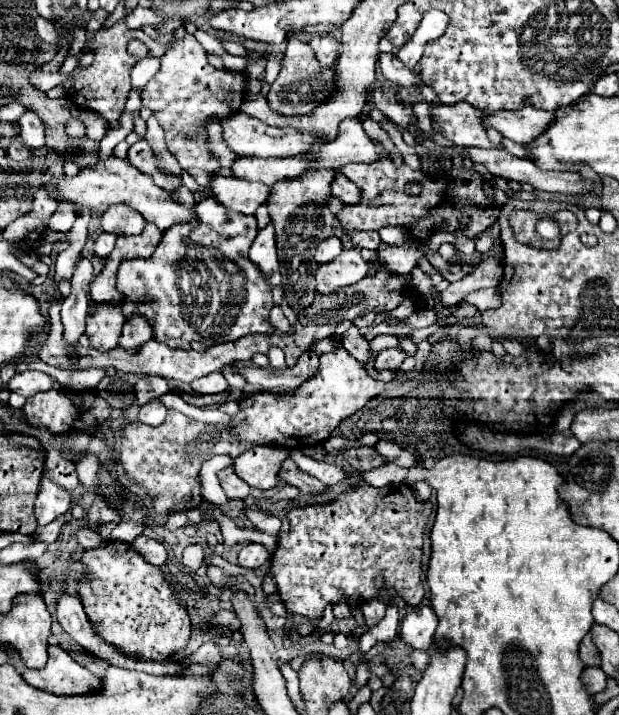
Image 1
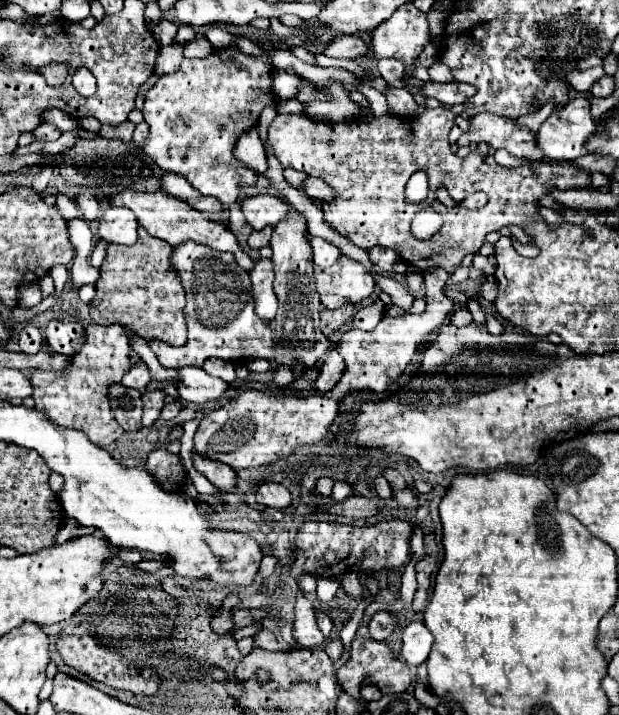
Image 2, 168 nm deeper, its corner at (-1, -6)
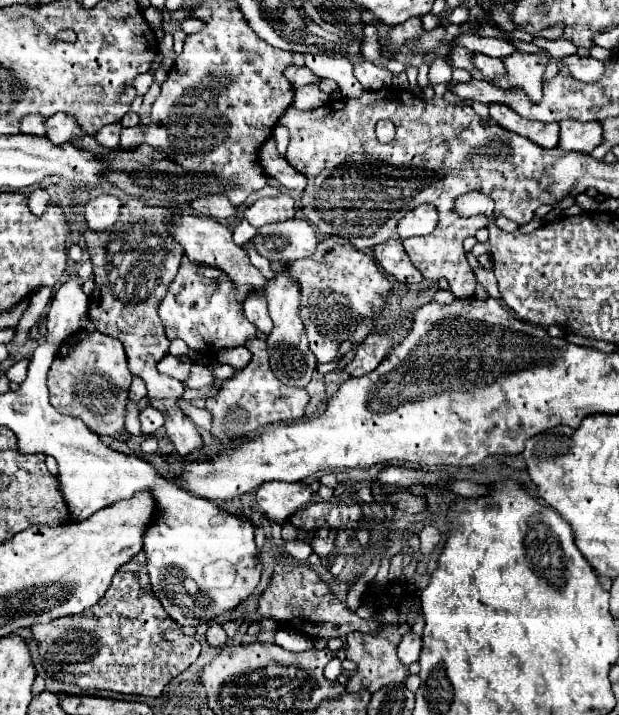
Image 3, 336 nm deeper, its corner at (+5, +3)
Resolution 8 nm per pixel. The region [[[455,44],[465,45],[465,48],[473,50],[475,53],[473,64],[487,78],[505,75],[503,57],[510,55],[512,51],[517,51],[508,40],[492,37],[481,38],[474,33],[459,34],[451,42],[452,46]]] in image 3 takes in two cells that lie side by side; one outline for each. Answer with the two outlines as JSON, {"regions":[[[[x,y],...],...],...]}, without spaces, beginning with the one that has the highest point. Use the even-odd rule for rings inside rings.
{"regions":[[[[459,34],[451,45],[465,45],[465,48],[473,50],[474,53],[484,54],[484,56],[503,58],[510,55],[512,51],[517,49],[508,40],[502,40],[500,38],[486,37],[481,38],[478,35],[473,34]]],[[[475,53],[473,64],[475,64],[479,72],[484,74],[487,78],[495,78],[495,76],[505,75],[503,58],[484,56],[484,54]]]]}

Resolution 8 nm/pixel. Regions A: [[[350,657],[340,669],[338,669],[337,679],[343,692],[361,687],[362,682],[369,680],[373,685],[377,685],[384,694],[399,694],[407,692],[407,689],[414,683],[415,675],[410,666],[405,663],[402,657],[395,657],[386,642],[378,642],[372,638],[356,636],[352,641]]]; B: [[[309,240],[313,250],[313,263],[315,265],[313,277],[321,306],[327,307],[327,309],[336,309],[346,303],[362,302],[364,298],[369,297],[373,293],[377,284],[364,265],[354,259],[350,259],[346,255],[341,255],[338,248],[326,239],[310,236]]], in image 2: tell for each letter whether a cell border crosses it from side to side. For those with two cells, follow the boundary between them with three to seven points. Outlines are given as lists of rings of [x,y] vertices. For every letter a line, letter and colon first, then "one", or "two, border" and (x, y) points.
A: one
B: two, border (340, 254), (329, 267), (315, 266)

